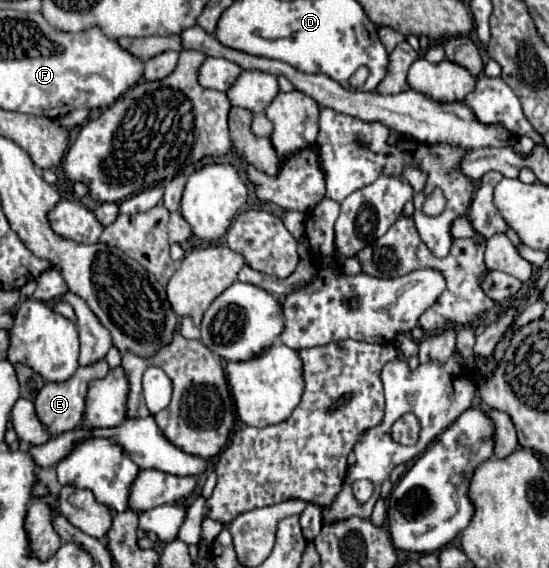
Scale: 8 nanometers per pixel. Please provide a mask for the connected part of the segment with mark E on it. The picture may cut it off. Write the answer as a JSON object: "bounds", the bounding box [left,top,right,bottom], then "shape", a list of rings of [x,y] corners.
{"bounds":[35,359,109,437],"shape":[[[99,359],[97,363],[79,367],[65,383],[45,383],[45,387],[37,393],[35,409],[37,409],[37,415],[39,415],[41,423],[47,425],[47,431],[49,431],[53,437],[59,435],[59,433],[71,431],[71,429],[75,429],[75,427],[81,423],[81,419],[83,419],[83,409],[85,409],[87,385],[89,385],[91,379],[105,377],[107,371],[109,371],[107,361],[105,361],[105,359]]]}

